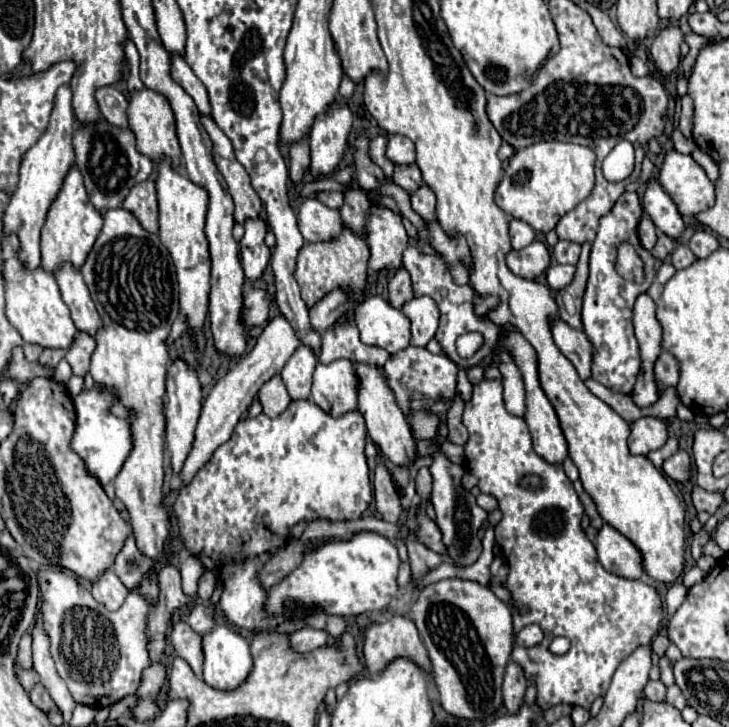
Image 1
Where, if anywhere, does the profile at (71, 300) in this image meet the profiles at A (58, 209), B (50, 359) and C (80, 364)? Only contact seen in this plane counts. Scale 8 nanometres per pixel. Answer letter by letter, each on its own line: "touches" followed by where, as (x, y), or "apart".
A: touches (66, 261)
B: apart
C: touches (87, 332)

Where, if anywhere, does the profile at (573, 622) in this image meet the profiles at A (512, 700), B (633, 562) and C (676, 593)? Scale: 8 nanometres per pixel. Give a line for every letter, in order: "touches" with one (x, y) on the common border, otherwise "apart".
A: touches (521, 668)
B: touches (611, 571)
C: touches (664, 608)

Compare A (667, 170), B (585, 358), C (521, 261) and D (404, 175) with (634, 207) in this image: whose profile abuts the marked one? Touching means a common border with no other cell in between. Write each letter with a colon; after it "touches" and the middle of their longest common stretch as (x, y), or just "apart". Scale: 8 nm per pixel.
A: apart
B: touches (592, 350)
C: apart
D: apart

